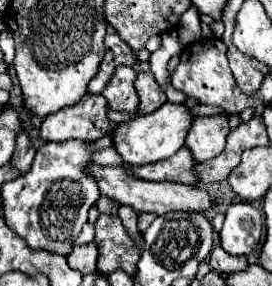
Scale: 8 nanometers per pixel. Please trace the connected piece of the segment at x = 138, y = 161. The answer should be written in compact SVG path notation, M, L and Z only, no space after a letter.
M167 102L153 114L133 116L131 120L119 124L113 130L115 150L127 166L145 166L145 164L165 160L185 144L185 136L191 128L191 120L193 120L193 116L189 114L189 110L183 104Z

